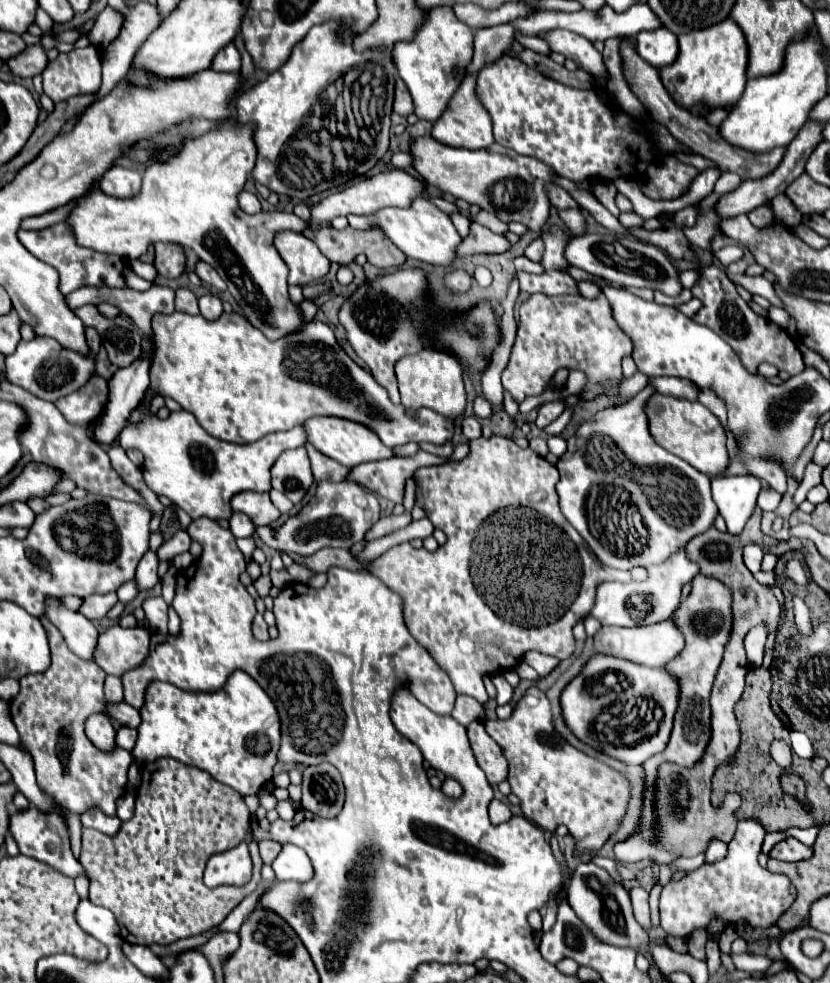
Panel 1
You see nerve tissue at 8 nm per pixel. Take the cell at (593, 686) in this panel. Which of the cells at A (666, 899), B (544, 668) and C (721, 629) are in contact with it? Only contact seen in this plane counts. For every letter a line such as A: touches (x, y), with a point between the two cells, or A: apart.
A: apart
B: apart
C: touches (674, 714)

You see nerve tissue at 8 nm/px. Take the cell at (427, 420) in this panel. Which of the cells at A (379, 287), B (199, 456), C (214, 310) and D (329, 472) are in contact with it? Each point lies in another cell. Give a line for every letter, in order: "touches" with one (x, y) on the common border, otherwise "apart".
A: touches (385, 388)
B: touches (229, 441)
C: touches (209, 319)
D: apart

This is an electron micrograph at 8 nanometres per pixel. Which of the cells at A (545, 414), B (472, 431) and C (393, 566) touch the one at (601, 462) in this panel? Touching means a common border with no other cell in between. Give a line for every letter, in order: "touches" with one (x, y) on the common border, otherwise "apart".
A: apart
B: apart
C: touches (570, 522)

